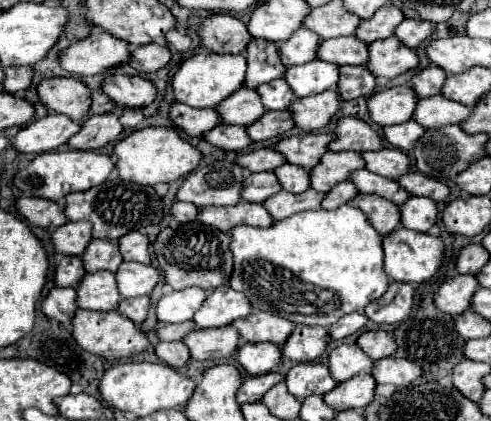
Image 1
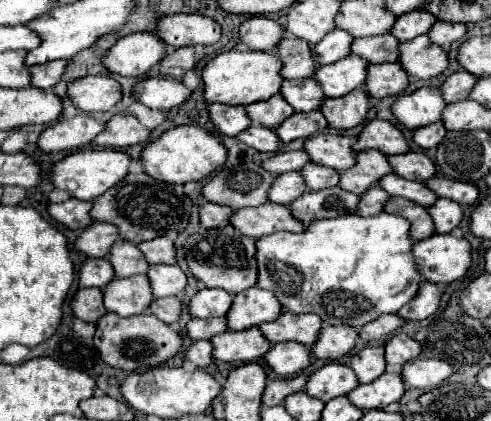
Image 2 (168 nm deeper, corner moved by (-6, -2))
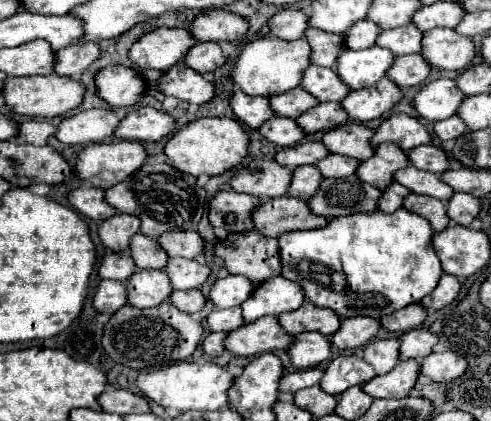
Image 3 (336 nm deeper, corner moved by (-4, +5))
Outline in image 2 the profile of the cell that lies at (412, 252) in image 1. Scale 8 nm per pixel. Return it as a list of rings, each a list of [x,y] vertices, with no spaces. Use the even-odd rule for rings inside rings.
[[[432,235],[412,249],[424,279],[450,285],[462,279],[472,265],[472,245],[454,235]]]

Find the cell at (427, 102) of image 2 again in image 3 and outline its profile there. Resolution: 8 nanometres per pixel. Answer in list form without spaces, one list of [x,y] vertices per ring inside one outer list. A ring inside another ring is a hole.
[[[440,78],[426,84],[414,98],[414,110],[430,122],[446,120],[456,114],[458,104],[464,100],[462,92],[456,88],[456,82],[450,78]]]

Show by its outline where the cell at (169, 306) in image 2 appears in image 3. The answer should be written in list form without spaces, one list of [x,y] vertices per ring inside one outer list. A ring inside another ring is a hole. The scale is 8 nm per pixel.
[[[174,290],[170,294],[170,304],[180,308],[182,312],[186,314],[192,314],[192,312],[198,312],[204,308],[204,296],[200,290]]]

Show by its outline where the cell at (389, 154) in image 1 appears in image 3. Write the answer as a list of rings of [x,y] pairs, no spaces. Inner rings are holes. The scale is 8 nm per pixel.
[[[432,144],[412,148],[410,152],[406,152],[406,156],[408,156],[408,162],[412,166],[416,166],[420,170],[426,170],[426,172],[440,174],[440,172],[444,172],[444,170],[450,168],[448,158],[446,158],[446,152],[442,148],[432,146]]]

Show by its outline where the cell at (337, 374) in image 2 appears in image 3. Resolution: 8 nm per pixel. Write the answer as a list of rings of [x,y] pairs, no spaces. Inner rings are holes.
[[[336,356],[328,362],[328,368],[324,372],[324,378],[320,380],[320,386],[324,392],[336,396],[350,386],[364,384],[370,378],[374,378],[376,372],[358,356]]]

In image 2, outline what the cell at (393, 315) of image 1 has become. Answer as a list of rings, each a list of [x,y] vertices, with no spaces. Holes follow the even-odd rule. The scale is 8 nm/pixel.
[[[422,283],[420,285],[420,293],[416,299],[412,299],[408,305],[404,305],[398,315],[404,319],[404,321],[422,321],[422,319],[428,319],[430,315],[434,315],[438,309],[440,309],[440,301],[442,301],[442,295],[444,295],[444,287],[436,285],[436,283]]]

